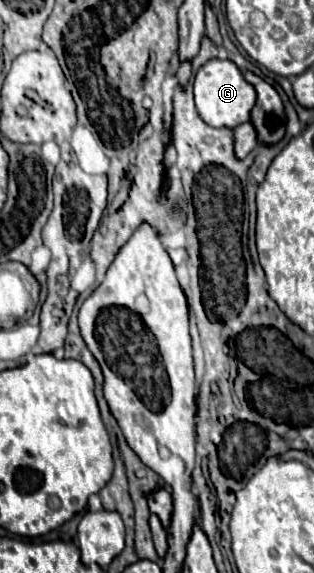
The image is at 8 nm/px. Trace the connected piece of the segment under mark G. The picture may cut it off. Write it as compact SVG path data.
M221 59L207 61L195 75L193 93L195 93L195 105L197 105L197 111L199 111L201 119L211 127L229 127L229 129L233 129L241 123L247 123L249 115L251 115L251 109L255 105L253 85L249 85L243 79L237 65L229 59L225 59L225 61L221 61Z

